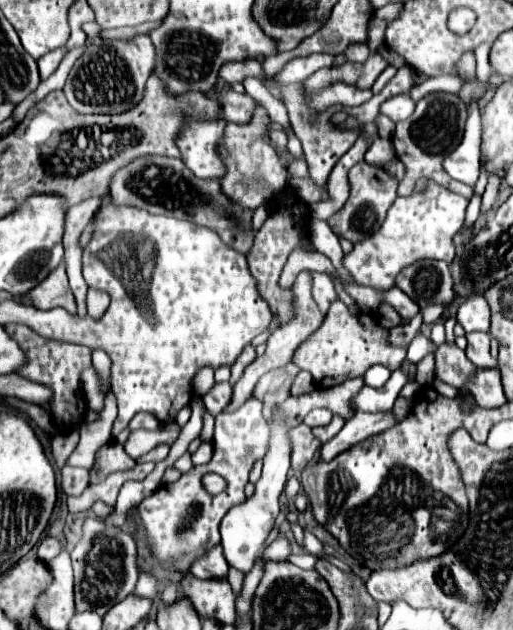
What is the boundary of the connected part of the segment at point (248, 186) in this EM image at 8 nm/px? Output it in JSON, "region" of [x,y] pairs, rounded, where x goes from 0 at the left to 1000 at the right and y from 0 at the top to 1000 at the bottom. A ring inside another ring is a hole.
{"region":[[[501,170],[487,194],[474,200],[442,195],[439,214],[431,217],[431,243],[427,246],[442,265],[442,275],[431,284],[435,306],[442,306],[446,316],[454,316],[466,329],[493,335],[505,325],[520,322],[536,306],[544,306],[548,300],[559,297],[563,275],[548,262],[532,233],[513,227],[513,217],[520,210],[520,195],[528,195],[520,179],[509,170]],[[497,303],[501,303],[501,310],[497,310]]]}

